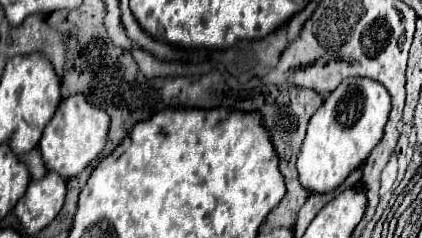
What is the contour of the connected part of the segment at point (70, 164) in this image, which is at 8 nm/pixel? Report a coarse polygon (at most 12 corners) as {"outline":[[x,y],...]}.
{"outline":[[64,98],[38,144],[46,168],[78,176],[102,152],[108,114]]}

